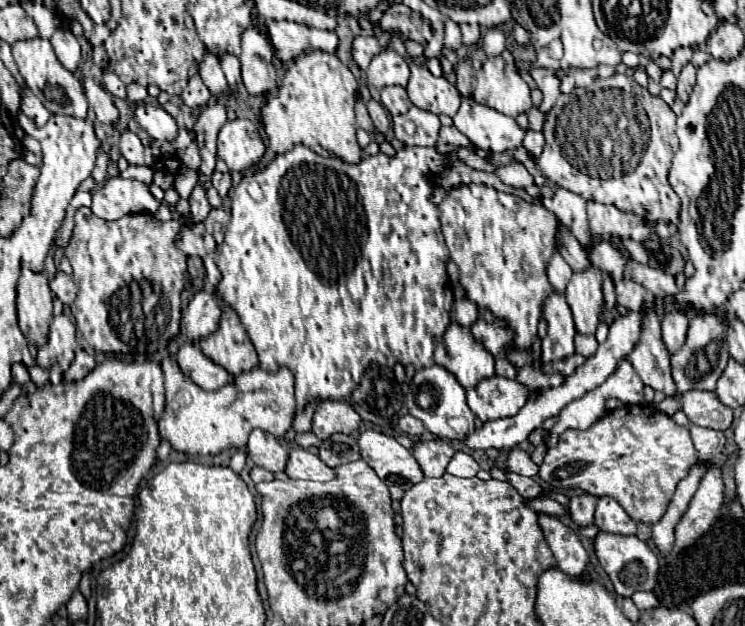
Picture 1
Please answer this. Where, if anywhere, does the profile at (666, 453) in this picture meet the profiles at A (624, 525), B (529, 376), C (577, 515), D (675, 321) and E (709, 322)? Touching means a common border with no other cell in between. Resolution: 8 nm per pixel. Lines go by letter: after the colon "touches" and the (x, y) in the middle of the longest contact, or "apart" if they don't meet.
A: touches (619, 505)
B: apart
C: touches (591, 494)
D: apart
E: touches (663, 412)

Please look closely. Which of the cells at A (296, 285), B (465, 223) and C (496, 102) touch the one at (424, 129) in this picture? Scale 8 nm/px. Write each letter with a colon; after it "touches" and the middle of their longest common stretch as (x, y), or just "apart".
A: touches (420, 145)
B: apart
C: apart

